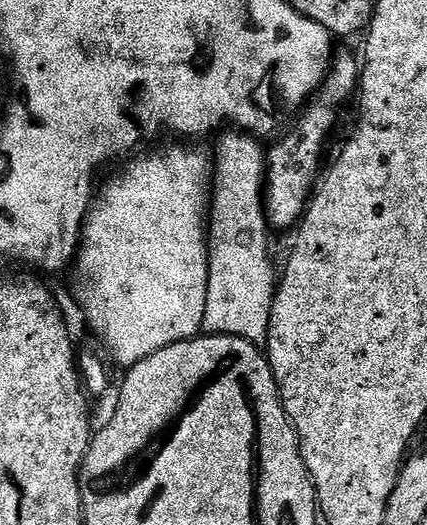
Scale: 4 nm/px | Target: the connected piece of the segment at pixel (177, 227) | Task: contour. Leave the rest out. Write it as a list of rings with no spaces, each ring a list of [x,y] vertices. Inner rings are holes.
[[[163,147],[160,151],[151,151],[140,159],[132,158],[127,168],[120,175],[115,175],[107,184],[102,184],[101,194],[94,200],[88,210],[85,226],[81,231],[81,246],[77,251],[79,263],[79,299],[83,302],[83,311],[91,322],[93,330],[99,334],[99,339],[111,350],[111,355],[123,366],[129,369],[134,363],[139,363],[145,357],[157,353],[174,343],[196,338],[203,331],[205,317],[205,301],[209,289],[209,192],[213,178],[209,159],[198,155],[191,147]]]

